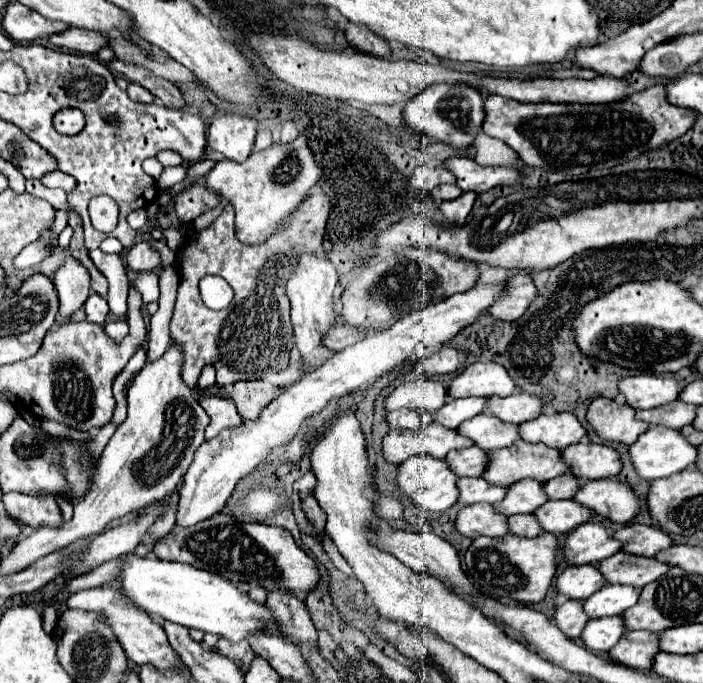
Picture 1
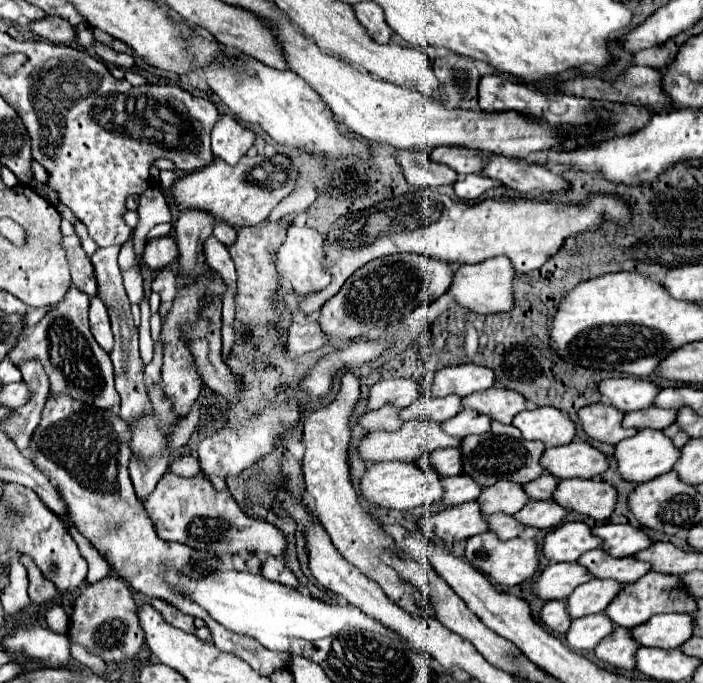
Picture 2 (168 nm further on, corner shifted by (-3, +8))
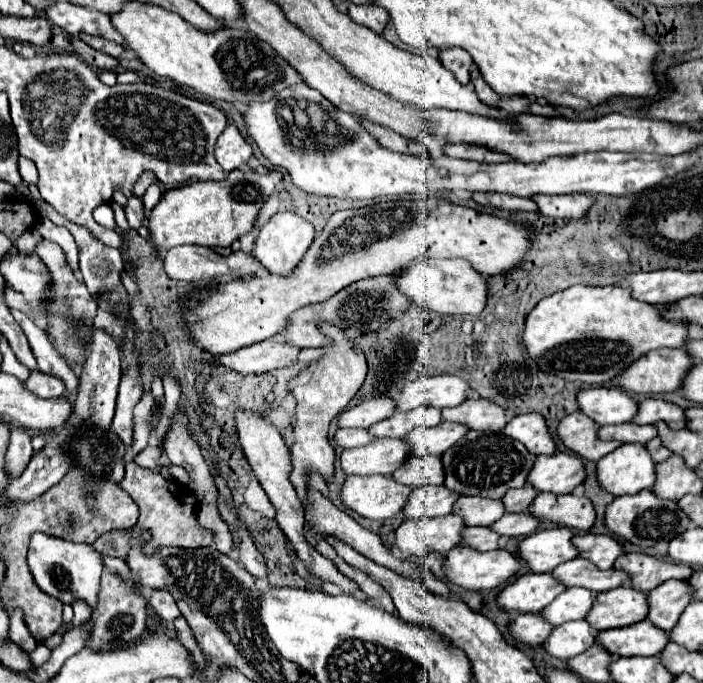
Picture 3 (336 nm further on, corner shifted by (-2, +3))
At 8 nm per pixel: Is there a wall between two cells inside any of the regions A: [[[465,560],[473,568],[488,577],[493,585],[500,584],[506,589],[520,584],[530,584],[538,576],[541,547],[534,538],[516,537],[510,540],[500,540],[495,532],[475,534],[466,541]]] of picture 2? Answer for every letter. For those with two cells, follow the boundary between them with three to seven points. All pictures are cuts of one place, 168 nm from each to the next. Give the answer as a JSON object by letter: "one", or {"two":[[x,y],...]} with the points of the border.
{"A":"one"}

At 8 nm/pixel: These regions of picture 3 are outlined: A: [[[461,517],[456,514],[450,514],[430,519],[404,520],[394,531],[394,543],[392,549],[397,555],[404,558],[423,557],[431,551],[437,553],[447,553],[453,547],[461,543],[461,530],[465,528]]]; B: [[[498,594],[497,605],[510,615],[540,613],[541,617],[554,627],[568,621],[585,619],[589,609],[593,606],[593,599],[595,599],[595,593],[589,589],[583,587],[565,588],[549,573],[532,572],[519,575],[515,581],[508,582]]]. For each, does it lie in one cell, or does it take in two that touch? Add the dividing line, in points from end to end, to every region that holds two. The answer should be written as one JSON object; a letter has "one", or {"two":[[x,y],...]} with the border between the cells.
{"A":"one","B":{"two":[[566,588],[553,600],[540,612]]}}

